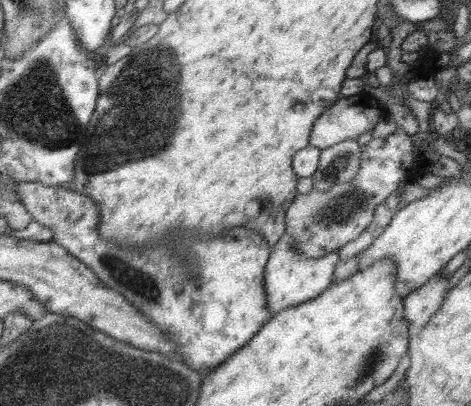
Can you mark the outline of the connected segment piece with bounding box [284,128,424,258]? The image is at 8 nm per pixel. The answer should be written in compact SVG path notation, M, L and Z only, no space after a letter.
M397 128L395 133L385 136L385 138L372 138L367 144L360 146L359 169L358 172L345 183L337 183L325 191L311 189L305 194L295 195L291 205L285 212L285 234L291 236L295 248L299 254L305 258L319 258L325 256L331 250L338 250L346 242L351 242L363 232L375 212L375 207L382 204L385 198L396 192L395 189L403 180L417 180L423 174L424 166L419 166L416 154L413 154L413 145L416 138L407 135L401 128Z

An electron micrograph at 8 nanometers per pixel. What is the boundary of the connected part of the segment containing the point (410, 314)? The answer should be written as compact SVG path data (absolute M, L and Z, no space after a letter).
M438 273L412 290L403 298L403 320L407 326L423 326L429 317L439 309L445 293L449 290L447 279L440 279Z

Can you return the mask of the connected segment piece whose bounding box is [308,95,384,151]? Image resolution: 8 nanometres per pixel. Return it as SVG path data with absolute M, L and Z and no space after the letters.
M355 95L339 96L313 122L308 144L323 151L343 140L356 140L363 132L372 130L383 112L382 106L365 106Z

